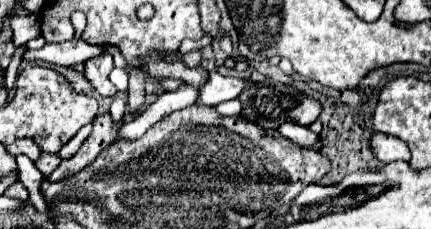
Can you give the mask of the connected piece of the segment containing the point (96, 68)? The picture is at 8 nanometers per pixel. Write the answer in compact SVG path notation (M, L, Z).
M107 52L85 62L85 78L97 88L101 96L113 98L117 94L117 88L109 80L111 70L113 70L113 56Z

